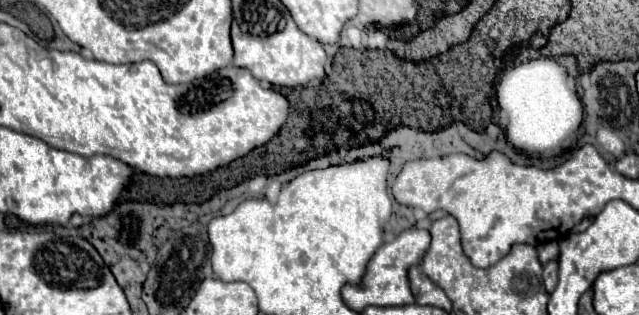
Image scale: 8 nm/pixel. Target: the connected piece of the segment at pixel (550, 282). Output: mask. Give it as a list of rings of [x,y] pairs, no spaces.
[[[548,261],[548,263],[544,265],[544,275],[542,275],[542,279],[544,279],[546,291],[552,293],[554,287],[556,287],[556,283],[558,283],[558,261]]]

